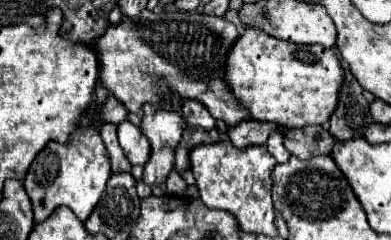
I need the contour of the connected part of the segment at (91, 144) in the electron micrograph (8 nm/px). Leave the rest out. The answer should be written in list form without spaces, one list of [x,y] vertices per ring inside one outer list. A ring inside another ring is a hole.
[[[84,126],[78,132],[74,132],[68,144],[50,142],[34,158],[34,164],[30,166],[24,178],[24,190],[32,200],[34,222],[36,224],[44,222],[60,206],[68,206],[82,222],[88,220],[92,208],[98,204],[104,192],[108,178],[110,178],[110,164],[104,142],[100,134],[94,132],[90,126]]]

